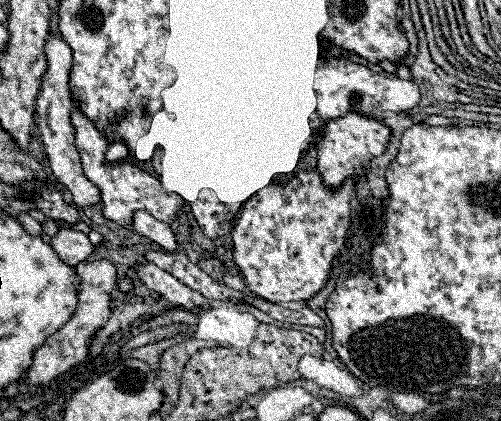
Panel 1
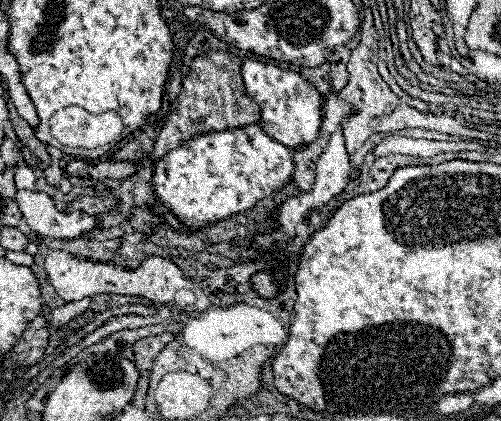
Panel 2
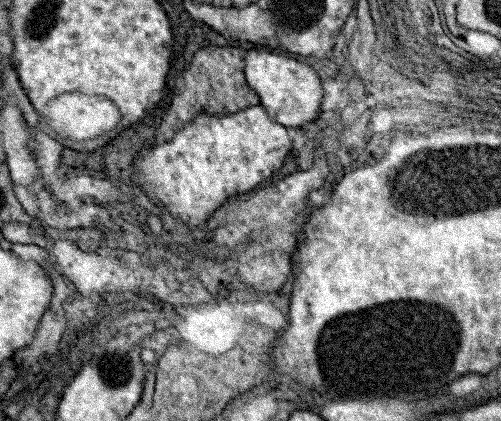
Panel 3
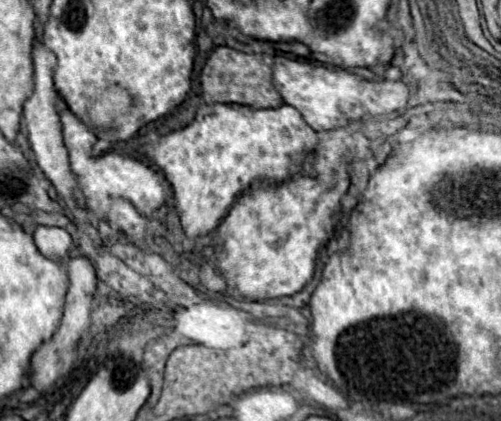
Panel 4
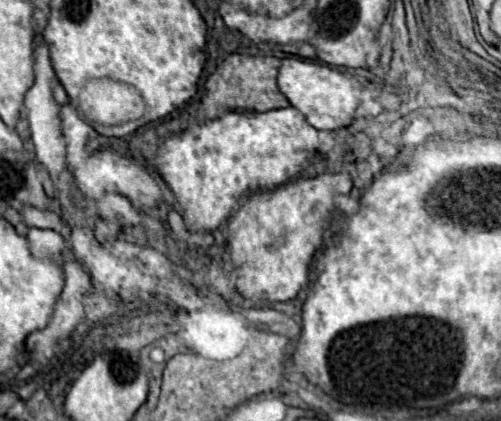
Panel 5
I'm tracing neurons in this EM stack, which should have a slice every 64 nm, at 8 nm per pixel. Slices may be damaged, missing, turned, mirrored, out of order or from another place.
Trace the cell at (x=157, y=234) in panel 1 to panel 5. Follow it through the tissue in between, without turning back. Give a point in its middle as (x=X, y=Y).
(x=114, y=208)

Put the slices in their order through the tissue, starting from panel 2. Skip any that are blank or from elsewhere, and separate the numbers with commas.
2, 3, 5, 4, 1

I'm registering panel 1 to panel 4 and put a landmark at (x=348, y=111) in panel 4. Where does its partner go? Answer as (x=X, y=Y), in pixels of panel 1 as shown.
(x=358, y=104)

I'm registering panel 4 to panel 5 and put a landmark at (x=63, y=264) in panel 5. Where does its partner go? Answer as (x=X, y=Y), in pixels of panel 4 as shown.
(x=69, y=261)

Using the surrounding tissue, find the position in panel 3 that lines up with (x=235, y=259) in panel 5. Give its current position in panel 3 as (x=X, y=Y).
(x=217, y=254)

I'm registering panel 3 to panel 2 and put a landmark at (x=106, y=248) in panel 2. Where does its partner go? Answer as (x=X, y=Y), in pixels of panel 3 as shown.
(x=108, y=238)

